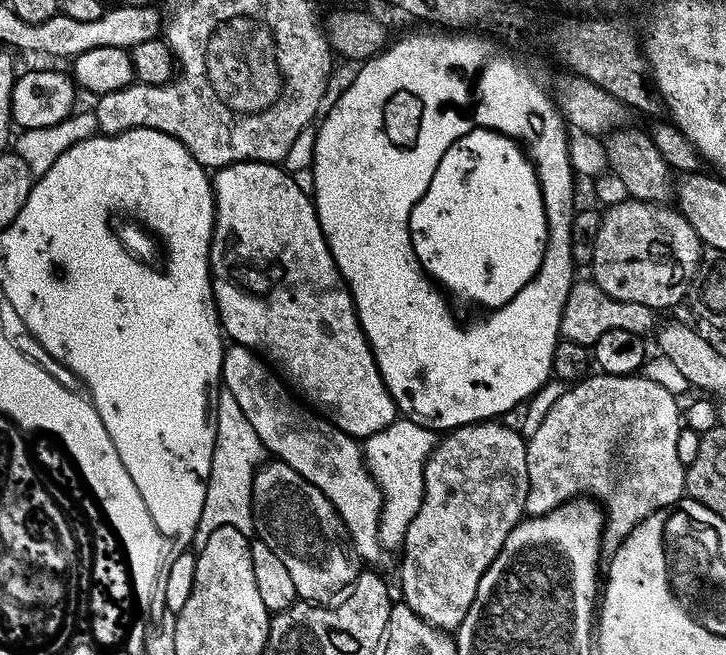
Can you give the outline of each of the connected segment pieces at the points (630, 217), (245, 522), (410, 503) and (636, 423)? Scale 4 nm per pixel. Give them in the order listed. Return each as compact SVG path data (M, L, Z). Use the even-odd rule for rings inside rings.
M629 198L617 204L607 205L603 209L597 237L594 238L591 279L607 296L615 300L645 304L647 308L653 310L672 308L683 296L685 299L690 278L695 277L697 267L702 260L700 251L702 251L702 245L698 234L679 210Z
M227 394L221 396L214 412L216 441L206 486L206 502L202 506L202 518L198 518L198 530L191 542L191 547L196 550L206 546L206 538L210 538L218 526L234 526L234 530L242 530L242 534L249 537L253 535L252 483L266 460L264 443L258 434L254 434L254 426L246 422L246 414L242 414L238 402L234 402L234 398Z
M398 418L390 426L378 430L378 434L363 441L364 463L369 474L376 480L384 496L384 508L380 512L380 547L399 549L406 538L406 530L418 514L424 497L424 467L428 456L438 443L437 437L429 429L419 428L409 420Z
M592 374L565 388L568 389L549 406L548 413L539 417L538 430L527 437L528 493L524 510L528 516L545 516L561 504L587 494L603 507L606 519L602 548L611 554L620 549L621 542L644 519L678 503L685 495L686 465L678 456L682 408L676 405L677 397L666 386L658 386L658 382L650 382L642 374Z

